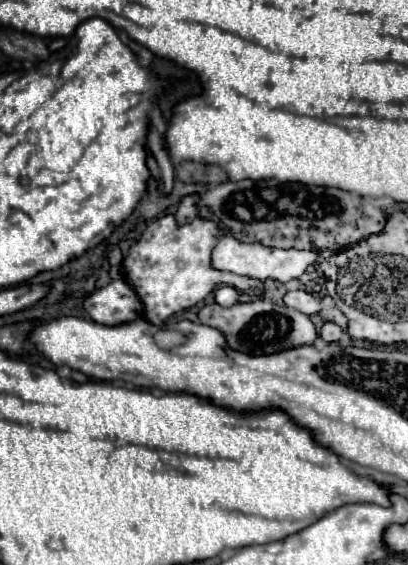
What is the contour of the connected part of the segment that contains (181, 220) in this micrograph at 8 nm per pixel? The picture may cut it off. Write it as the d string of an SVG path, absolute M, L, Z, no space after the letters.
M185 197L177 209L177 225L187 225L197 217L199 209L197 209L197 197Z

